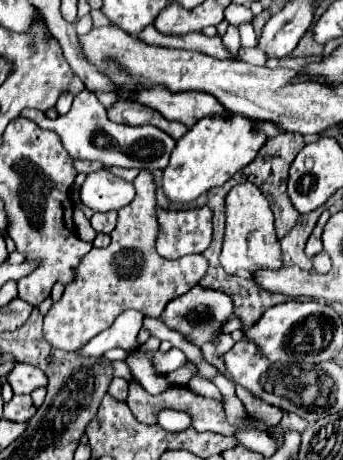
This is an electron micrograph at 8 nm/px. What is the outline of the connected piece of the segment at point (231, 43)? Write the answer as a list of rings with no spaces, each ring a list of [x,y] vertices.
[[[229,26],[227,28],[227,34],[221,38],[225,48],[229,50],[231,56],[237,56],[239,54],[239,48],[241,48],[241,42],[239,42],[239,30],[235,26]]]

